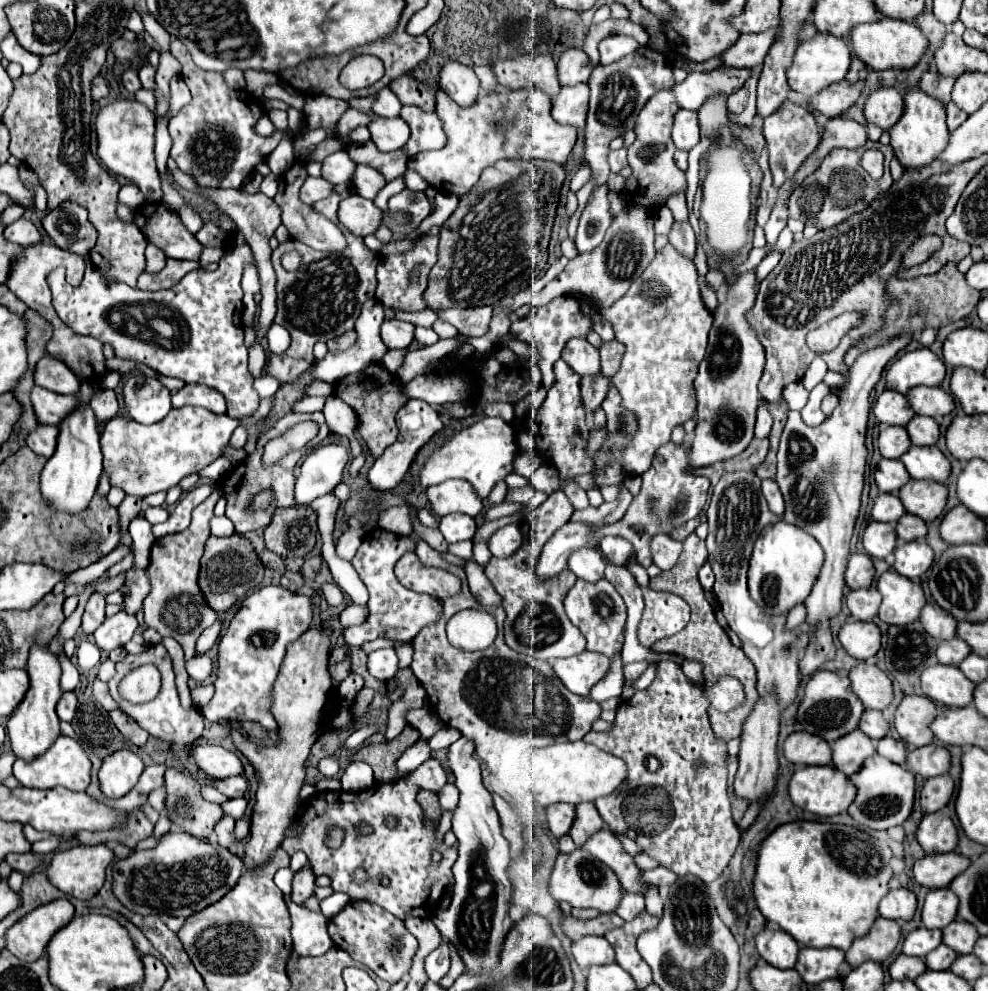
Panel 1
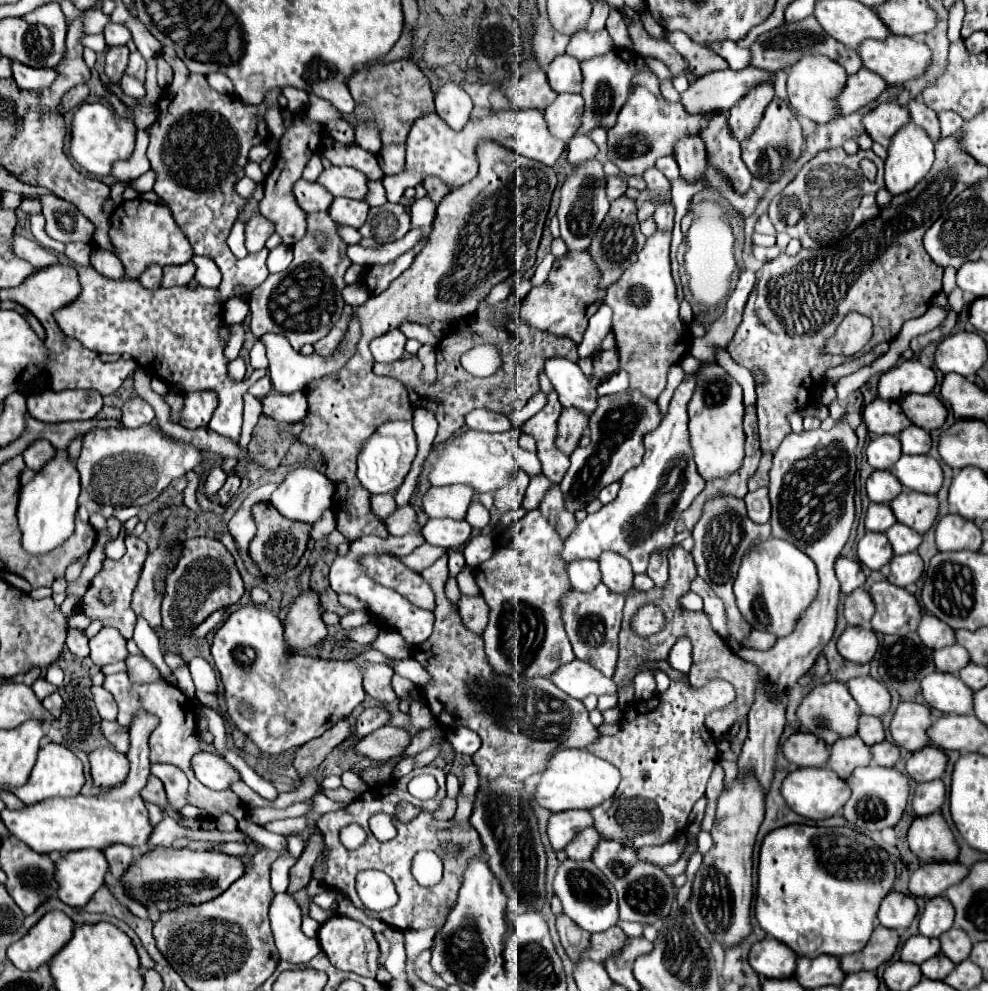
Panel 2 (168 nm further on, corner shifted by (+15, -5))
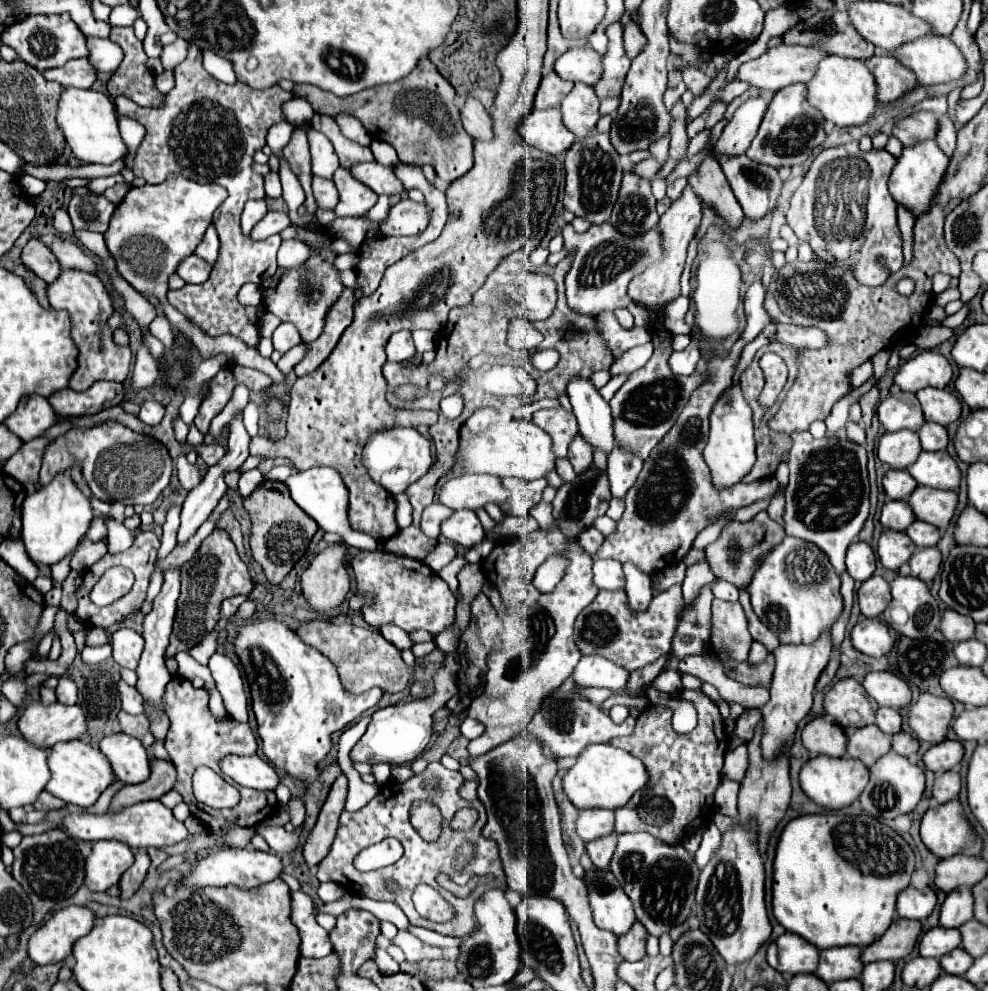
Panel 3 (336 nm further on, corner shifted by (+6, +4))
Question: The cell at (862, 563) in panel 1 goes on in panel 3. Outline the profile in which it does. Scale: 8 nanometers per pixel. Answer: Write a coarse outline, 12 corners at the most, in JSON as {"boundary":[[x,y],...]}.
{"boundary":[[867,542],[847,548],[847,572],[867,580],[875,572],[875,552]]}

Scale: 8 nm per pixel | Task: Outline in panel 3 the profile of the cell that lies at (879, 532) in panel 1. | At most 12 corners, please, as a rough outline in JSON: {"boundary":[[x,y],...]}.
{"boundary":[[885,530],[877,554],[899,570],[917,546],[905,532]]}

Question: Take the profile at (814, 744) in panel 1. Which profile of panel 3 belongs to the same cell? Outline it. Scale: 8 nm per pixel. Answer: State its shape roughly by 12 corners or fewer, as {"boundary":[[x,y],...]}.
{"boundary":[[811,720],[801,738],[811,756],[845,756],[847,736],[831,720]]}

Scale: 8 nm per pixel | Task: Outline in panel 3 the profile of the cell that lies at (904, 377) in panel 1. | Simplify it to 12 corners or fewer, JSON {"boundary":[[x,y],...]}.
{"boundary":[[921,352],[897,368],[903,392],[945,388],[953,378],[949,360]]}

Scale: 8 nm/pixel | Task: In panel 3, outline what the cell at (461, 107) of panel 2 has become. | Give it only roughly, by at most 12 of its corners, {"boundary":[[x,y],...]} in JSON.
{"boundary":[[475,98],[461,106],[461,122],[475,140],[491,140],[491,116]]}

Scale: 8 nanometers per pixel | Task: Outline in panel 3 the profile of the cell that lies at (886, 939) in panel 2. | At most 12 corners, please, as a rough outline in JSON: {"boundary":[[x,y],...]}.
{"boundary":[[895,918],[863,950],[863,964],[901,960],[921,936],[919,920]]}

